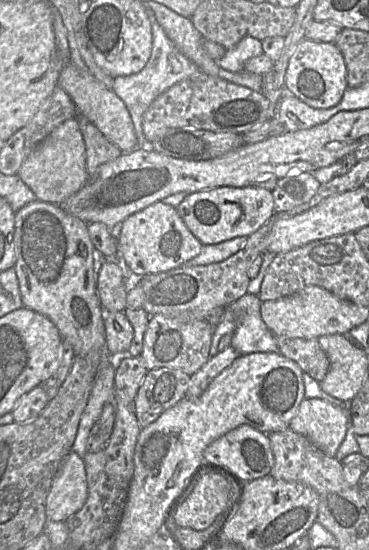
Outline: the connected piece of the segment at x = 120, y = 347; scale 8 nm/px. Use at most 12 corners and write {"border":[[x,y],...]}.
{"border":[[105,312],[106,353],[125,354],[133,327],[124,312]]}

